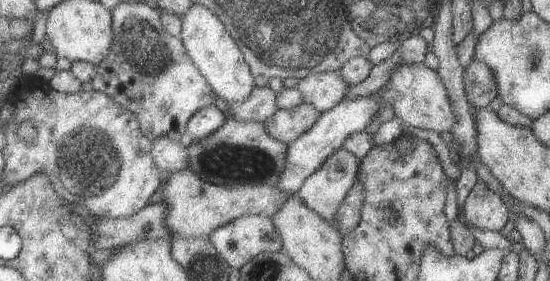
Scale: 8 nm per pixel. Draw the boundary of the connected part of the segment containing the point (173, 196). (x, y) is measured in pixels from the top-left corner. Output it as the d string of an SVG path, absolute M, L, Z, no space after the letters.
M191 169L168 173L163 200L169 207L169 216L165 223L172 236L185 238L208 237L214 230L237 220L245 215L261 215L272 218L281 210L292 194L279 190L277 186L267 185L239 185L228 187L214 185L201 180Z

